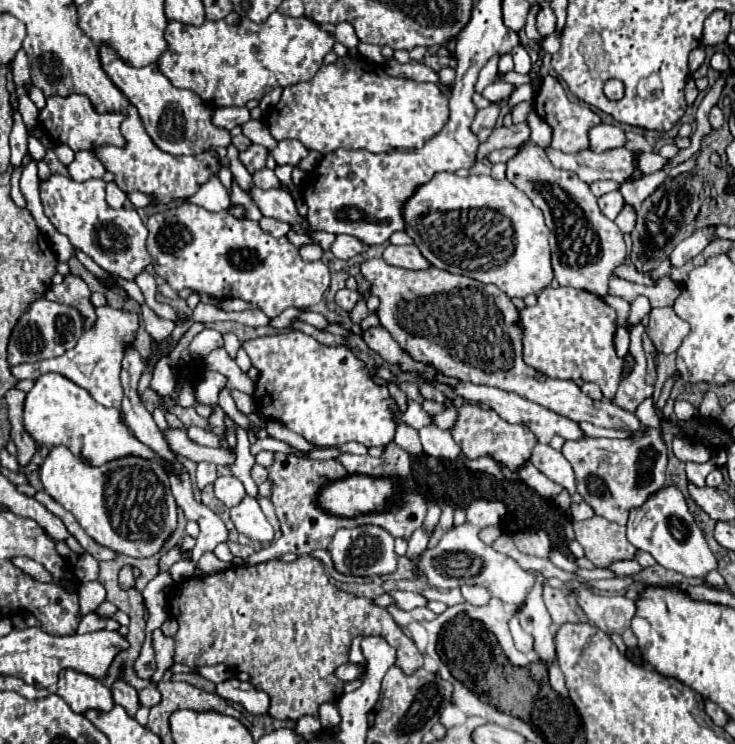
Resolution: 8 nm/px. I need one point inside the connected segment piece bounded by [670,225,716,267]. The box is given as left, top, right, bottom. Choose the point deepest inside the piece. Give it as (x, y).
(695, 244)

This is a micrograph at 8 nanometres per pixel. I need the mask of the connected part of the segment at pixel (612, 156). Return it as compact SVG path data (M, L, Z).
M548 147L546 153L548 153L548 159L550 159L550 163L554 167L576 173L584 183L594 183L594 181L600 181L600 179L612 179L612 181L624 183L624 181L630 181L634 177L636 169L642 175L650 175L650 173L656 173L656 171L660 171L660 169L664 169L668 165L668 159L664 159L658 153L630 151L626 147L610 149L610 151L604 151L604 153L594 153L594 151L588 151L588 149L586 151L578 151L578 153L562 153L562 151L556 151L556 149Z

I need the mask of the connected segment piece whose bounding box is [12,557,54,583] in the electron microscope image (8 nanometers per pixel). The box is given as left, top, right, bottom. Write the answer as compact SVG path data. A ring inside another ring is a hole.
M14 557L12 563L14 563L14 567L18 567L22 573L34 577L34 579L40 581L40 583L52 583L52 581L54 581L52 575L50 575L50 571L46 571L44 565L36 563L36 561L28 559L28 557Z

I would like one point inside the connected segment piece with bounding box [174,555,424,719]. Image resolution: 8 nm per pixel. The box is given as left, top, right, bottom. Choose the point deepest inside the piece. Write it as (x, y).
(236, 620)

